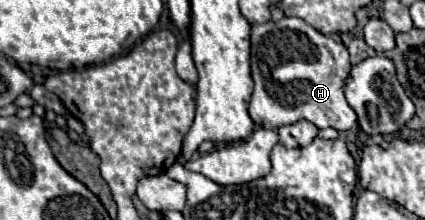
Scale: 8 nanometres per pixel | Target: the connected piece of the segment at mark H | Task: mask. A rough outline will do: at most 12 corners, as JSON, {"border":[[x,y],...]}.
{"border":[[299,17],[251,27],[249,115],[357,123],[349,53]]}

